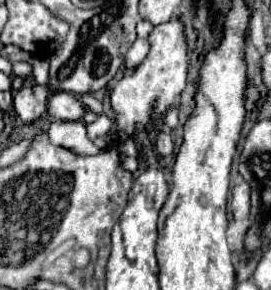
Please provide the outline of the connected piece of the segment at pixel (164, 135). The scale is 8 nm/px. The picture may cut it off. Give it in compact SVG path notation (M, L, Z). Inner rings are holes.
M163 129L163 131L157 135L157 143L155 143L155 147L157 147L157 153L163 155L163 157L173 153L173 139L171 139L171 135L169 135L167 129Z

